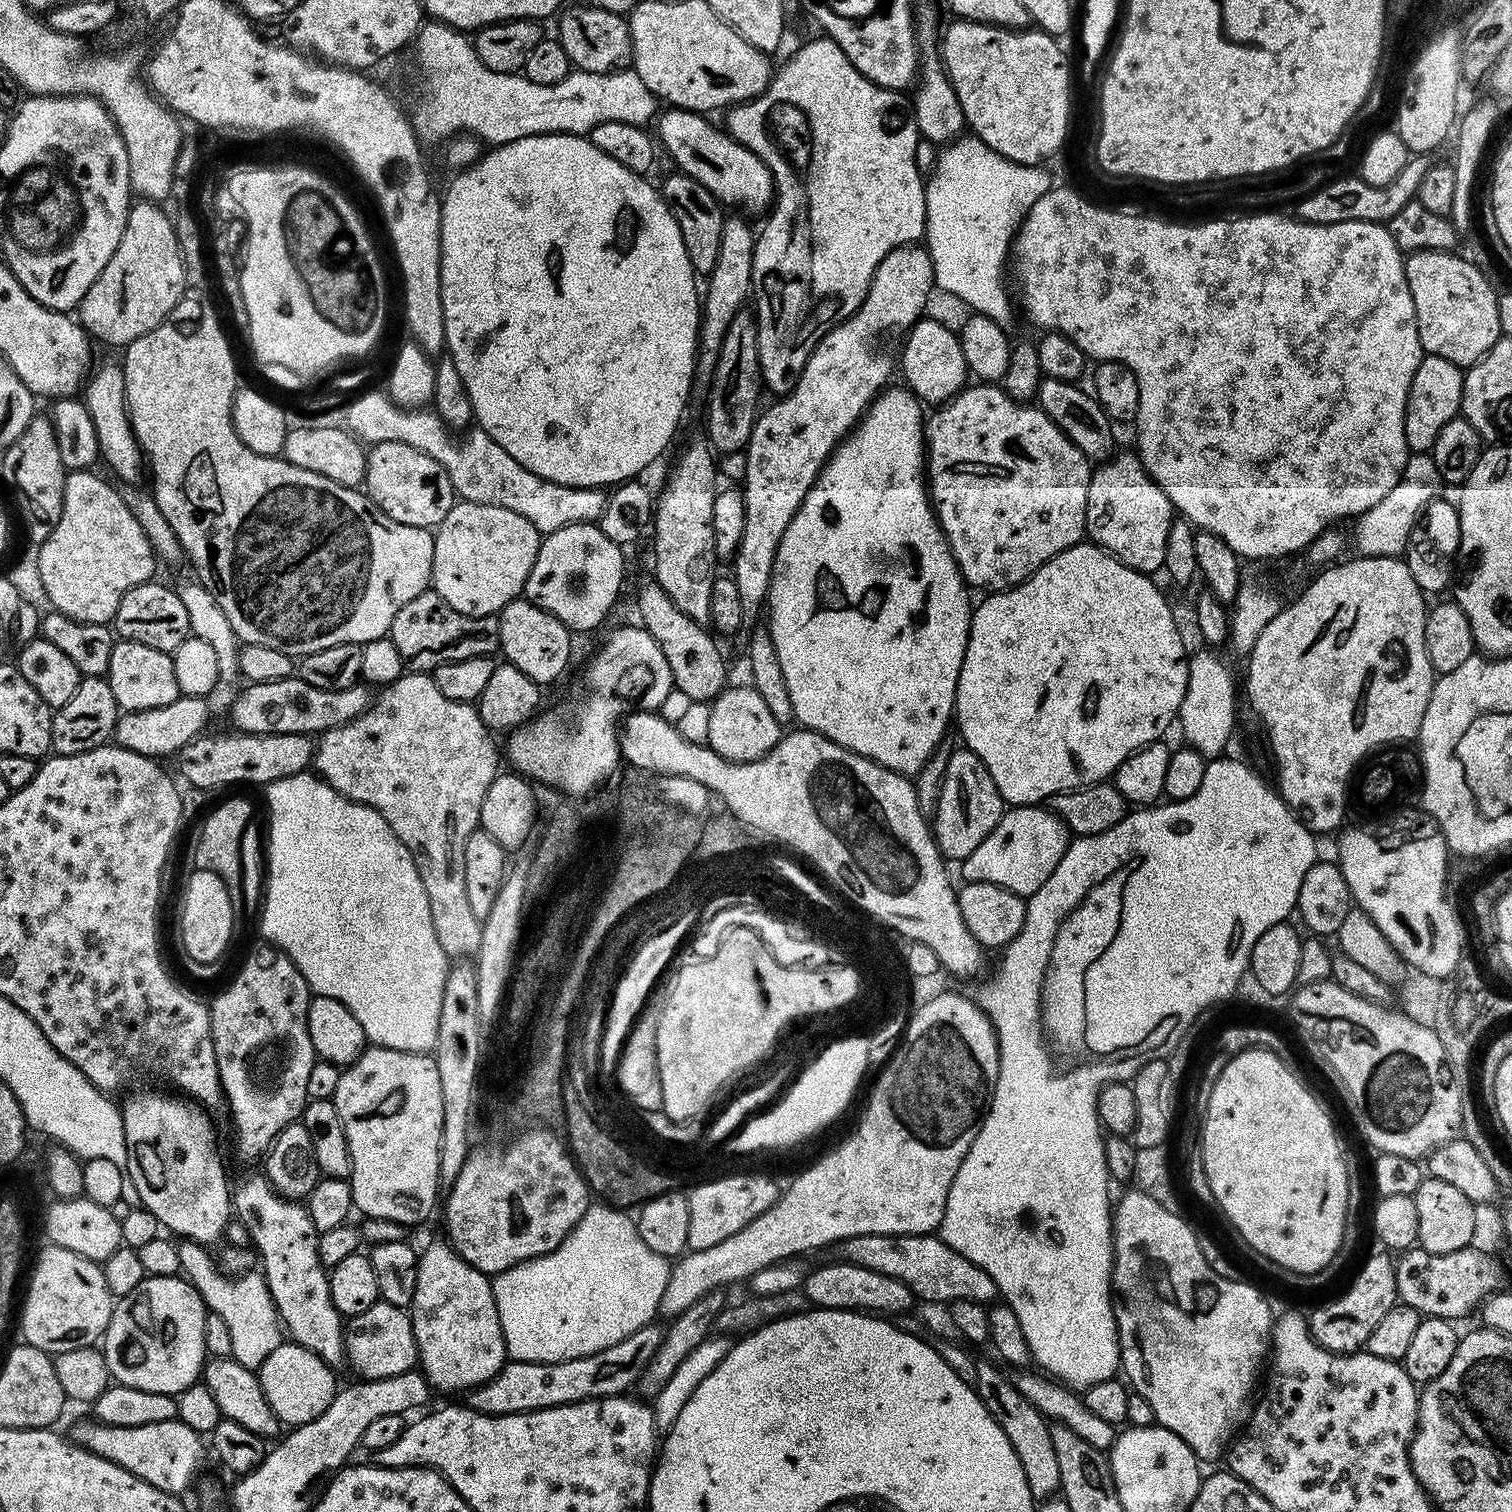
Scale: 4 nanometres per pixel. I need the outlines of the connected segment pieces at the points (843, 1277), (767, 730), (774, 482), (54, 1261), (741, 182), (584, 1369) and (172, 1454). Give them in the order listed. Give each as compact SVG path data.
M827 1262L821 1268L807 1273L802 1285L802 1293L813 1305L822 1308L846 1308L849 1310L871 1310L876 1314L892 1314L888 1312L904 1312L914 1304L911 1289L894 1277L860 1265L841 1262Z
M751 686L725 687L724 691L711 701L710 730L706 744L722 758L733 760L736 764L757 760L779 742L781 735L782 726L774 718L774 714L770 714L770 706L762 702L762 694L758 694Z
M919 243L904 244L900 248L890 250L886 258L878 266L868 288L866 298L859 308L851 313L852 316L845 324L837 323L831 330L819 337L818 343L813 347L806 366L796 377L796 384L787 396L779 397L773 408L768 408L756 417L756 424L752 427L752 436L748 439L746 455L748 461L744 464L744 486L742 493L745 502L745 530L741 536L740 545L737 546L732 564L734 573L732 579L739 588L739 602L742 606L743 629L754 627L758 618L762 616L763 604L767 599L769 578L772 574L773 559L776 556L777 543L786 526L794 518L804 500L804 493L808 491L818 469L821 467L821 458L829 455L830 449L841 439L844 427L855 425L869 403L876 399L878 393L889 383L888 375L892 368L884 356L876 353L872 343L879 332L888 332L891 328L903 329L916 323L920 312L925 311L930 297L934 291L936 279L934 266L927 247Z
M48 1244L36 1256L24 1309L19 1309L18 1324L24 1331L23 1343L49 1354L91 1348L103 1337L112 1317L114 1297L106 1286L104 1269L95 1260L74 1254L57 1244Z
M668 110L662 116L659 117L660 138L679 171L694 178L694 182L706 186L706 190L710 190L710 194L714 194L721 205L733 204L736 207L733 209L739 210L745 217L763 217L773 207L772 199L778 192L778 185L762 158L748 148L743 148L723 127L715 128L708 121L711 119L703 115L687 110Z
M645 1326L622 1342L601 1352L582 1358L539 1364L529 1360L512 1360L488 1384L482 1384L471 1393L471 1403L476 1411L493 1416L511 1412L533 1412L539 1408L553 1408L563 1404L577 1404L583 1400L603 1400L627 1393L627 1388L637 1383L652 1356L660 1346L662 1332L659 1328Z
M89 1418L89 1420L78 1421L73 1426L72 1432L70 1431L70 1436L81 1448L122 1466L130 1474L145 1480L150 1486L173 1494L184 1494L184 1491L191 1486L192 1479L200 1472L200 1463L204 1460L204 1448L206 1452L205 1441L204 1444L200 1441L203 1440L201 1433L190 1430L190 1426L186 1426L178 1418L166 1422L154 1422L146 1426L114 1426L102 1424L95 1418Z

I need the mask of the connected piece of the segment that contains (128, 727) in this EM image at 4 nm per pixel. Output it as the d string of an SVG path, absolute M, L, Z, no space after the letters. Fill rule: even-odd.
M181 696L170 706L158 706L154 710L138 710L137 712L121 711L116 717L114 740L117 745L126 750L134 750L143 756L161 758L179 753L191 740L204 730L208 720L207 699L199 696Z

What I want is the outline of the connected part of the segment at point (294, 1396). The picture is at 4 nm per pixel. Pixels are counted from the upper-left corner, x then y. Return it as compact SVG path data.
M295 1342L280 1344L274 1354L270 1354L270 1358L266 1358L266 1362L260 1364L258 1369L266 1402L270 1402L274 1414L284 1426L310 1422L318 1418L318 1414L322 1414L326 1406L330 1406L338 1391L336 1376L332 1372L335 1372L333 1365L314 1354L314 1350Z

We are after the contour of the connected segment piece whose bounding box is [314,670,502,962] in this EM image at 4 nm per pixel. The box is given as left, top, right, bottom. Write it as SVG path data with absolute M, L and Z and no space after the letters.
M405 671L381 692L384 693L377 695L362 715L319 737L314 768L334 790L350 800L370 806L386 818L390 830L394 830L406 850L410 850L418 866L422 886L426 886L438 946L442 946L449 961L463 961L476 956L484 933L481 920L470 906L470 894L466 894L464 851L470 834L480 828L482 798L486 798L490 782L494 782L501 771L502 756L496 753L493 733L482 722L479 711L472 704L446 698L429 673Z

